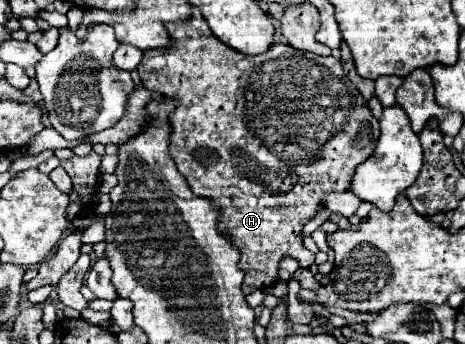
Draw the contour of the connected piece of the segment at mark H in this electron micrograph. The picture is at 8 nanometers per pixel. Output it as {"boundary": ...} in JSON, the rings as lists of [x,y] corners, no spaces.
{"boundary":[[[193,18],[185,24],[167,24],[167,32],[171,36],[171,44],[167,48],[157,48],[157,50],[147,50],[143,52],[143,60],[139,64],[139,76],[141,82],[147,90],[163,94],[171,100],[177,102],[177,108],[169,114],[169,122],[171,122],[171,146],[169,146],[169,154],[177,166],[177,170],[185,176],[189,188],[193,190],[195,196],[201,198],[211,198],[215,208],[221,210],[219,214],[219,222],[217,228],[219,232],[227,232],[229,240],[233,246],[239,248],[241,252],[241,260],[239,260],[239,270],[245,274],[243,278],[243,294],[251,294],[253,290],[265,290],[269,288],[273,282],[277,282],[277,270],[279,270],[279,262],[286,257],[292,257],[298,260],[300,268],[310,268],[314,263],[315,254],[305,248],[302,240],[303,226],[307,224],[307,220],[321,210],[321,200],[329,194],[329,192],[345,192],[351,180],[351,174],[355,172],[355,168],[365,162],[371,152],[375,150],[375,142],[379,136],[379,122],[371,116],[363,96],[359,94],[359,90],[349,82],[349,78],[345,76],[341,62],[333,56],[323,58],[317,54],[303,54],[301,50],[295,50],[291,46],[285,44],[273,44],[271,50],[267,50],[267,54],[259,54],[255,58],[251,56],[243,56],[237,54],[235,50],[231,50],[229,46],[223,46],[223,42],[219,42],[205,18]]]}

